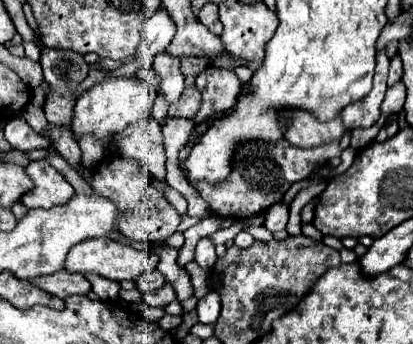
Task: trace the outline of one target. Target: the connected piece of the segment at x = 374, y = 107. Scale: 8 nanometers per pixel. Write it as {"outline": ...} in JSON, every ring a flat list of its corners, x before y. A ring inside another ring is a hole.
{"outline":[[380,51,378,57,376,57,374,87,364,99,344,107,344,111,342,111,344,127,348,127,348,129,358,129,358,127,366,129,366,127,372,127,380,119,380,103,382,103,384,93,386,93,388,65,390,65,390,59,388,59,386,51]]}

